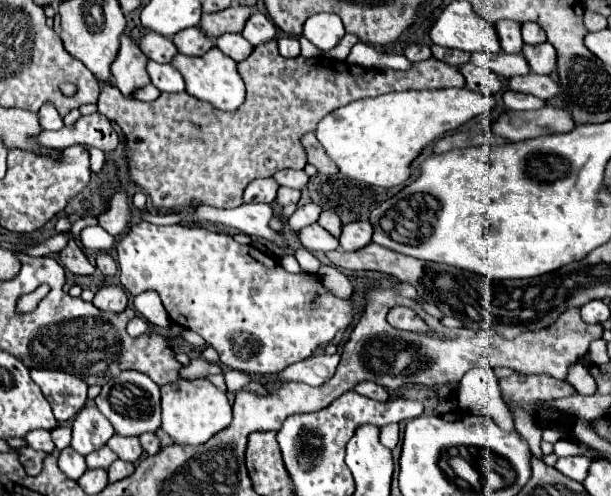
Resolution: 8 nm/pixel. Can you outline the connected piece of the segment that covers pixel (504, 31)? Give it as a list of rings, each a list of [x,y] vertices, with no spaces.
[[[502,19],[496,23],[496,31],[500,37],[500,45],[502,51],[506,53],[520,53],[524,41],[522,41],[522,33],[520,33],[520,23],[514,23],[510,19]]]

